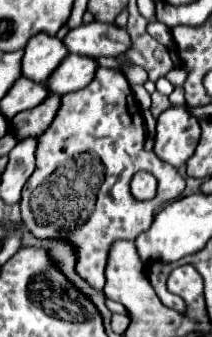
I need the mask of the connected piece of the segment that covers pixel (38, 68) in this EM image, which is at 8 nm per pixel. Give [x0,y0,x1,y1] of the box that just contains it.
[23,34,67,82]

